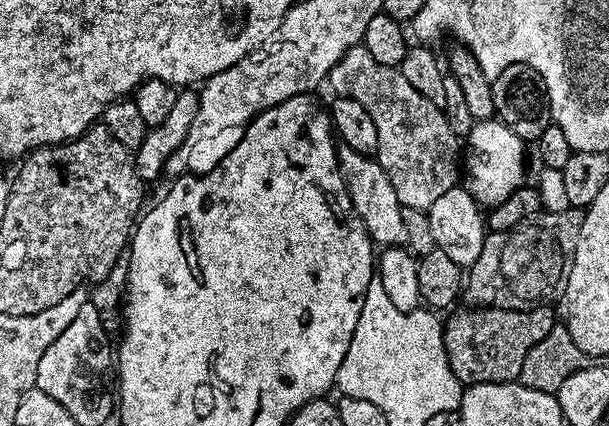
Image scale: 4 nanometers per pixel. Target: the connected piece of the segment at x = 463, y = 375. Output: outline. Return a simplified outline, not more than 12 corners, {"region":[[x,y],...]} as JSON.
{"region":[[548,305],[453,310],[444,348],[461,385],[519,380],[558,323]]}

